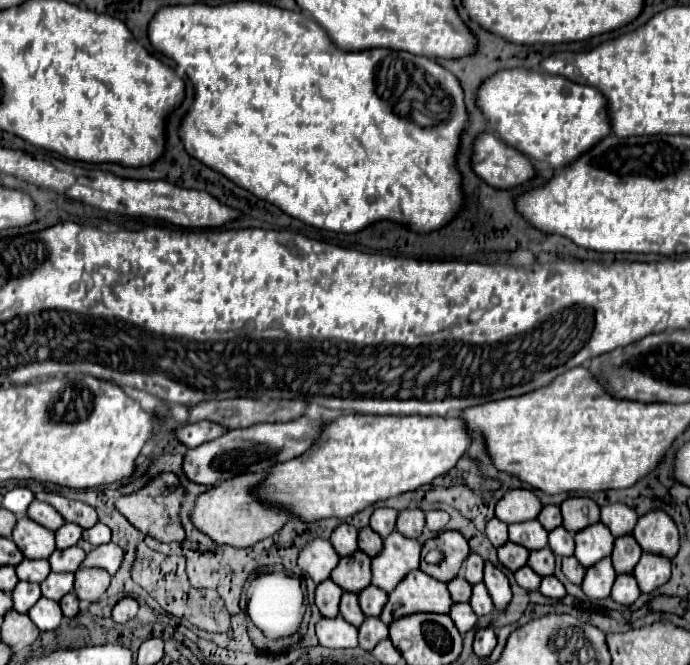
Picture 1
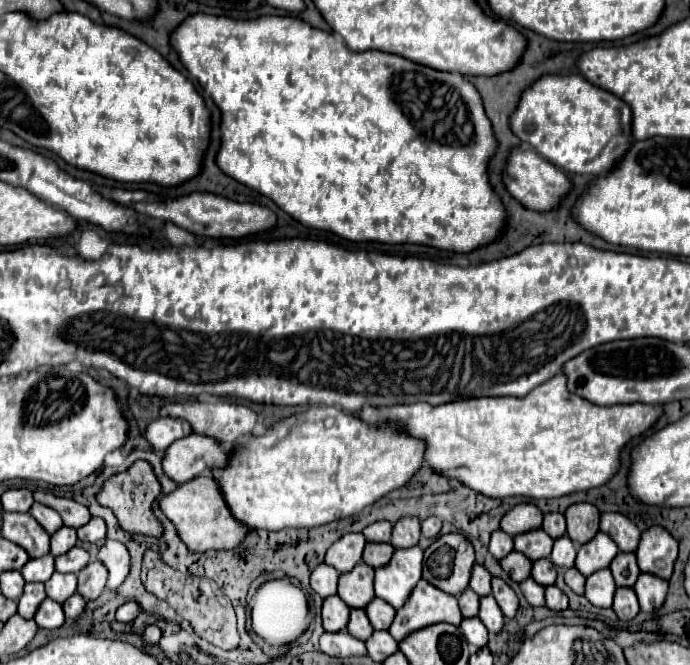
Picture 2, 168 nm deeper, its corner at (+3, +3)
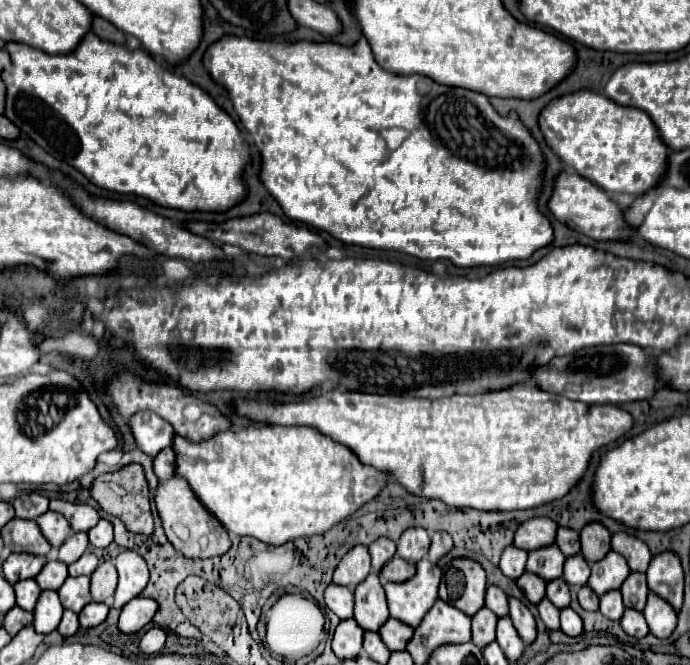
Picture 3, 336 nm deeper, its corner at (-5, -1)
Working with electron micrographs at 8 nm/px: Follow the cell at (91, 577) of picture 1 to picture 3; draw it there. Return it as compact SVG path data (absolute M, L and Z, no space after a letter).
M105 561L91 575L91 595L99 603L113 605L115 587L117 587L117 569L111 561Z

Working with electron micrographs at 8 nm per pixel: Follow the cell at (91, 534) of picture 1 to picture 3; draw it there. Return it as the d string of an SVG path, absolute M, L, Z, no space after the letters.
M101 519L93 529L87 531L89 533L89 543L93 547L99 547L99 549L105 549L111 541L113 541L113 525L105 519Z

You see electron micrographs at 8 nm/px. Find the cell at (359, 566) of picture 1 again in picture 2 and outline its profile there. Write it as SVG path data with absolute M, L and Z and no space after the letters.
M357 563L353 571L339 575L339 589L337 595L349 605L349 607L365 607L369 599L375 597L373 593L373 567L367 563Z

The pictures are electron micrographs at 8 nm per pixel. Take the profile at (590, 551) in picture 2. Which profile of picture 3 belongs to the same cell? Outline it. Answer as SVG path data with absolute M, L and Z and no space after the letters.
M609 551L605 555L605 559L591 565L591 577L589 577L587 585L601 597L613 589L619 589L629 573L631 571L629 571L625 559L621 555L617 555L615 551Z

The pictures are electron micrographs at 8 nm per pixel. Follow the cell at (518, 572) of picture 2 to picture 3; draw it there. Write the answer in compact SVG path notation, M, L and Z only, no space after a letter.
M523 573L521 579L517 579L517 585L533 605L537 605L545 597L545 585L547 583L533 573Z

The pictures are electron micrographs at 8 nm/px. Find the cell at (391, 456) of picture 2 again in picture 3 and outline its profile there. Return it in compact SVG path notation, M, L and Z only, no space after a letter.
M247 427L243 431L219 431L215 437L193 443L181 435L173 437L175 475L187 479L191 491L201 505L213 513L229 533L255 537L267 545L283 545L285 541L319 535L355 513L363 503L379 495L389 475L363 465L347 447L331 441L313 427Z

